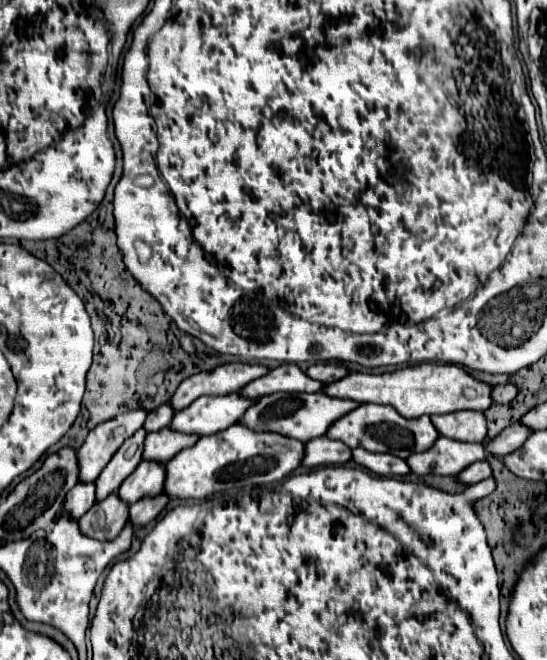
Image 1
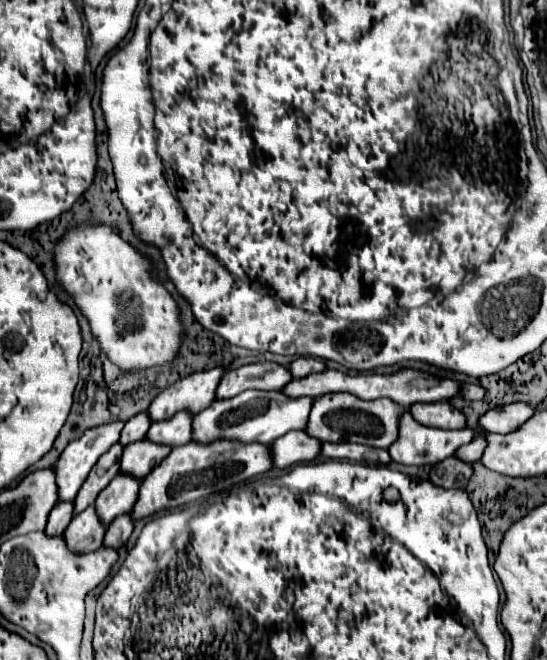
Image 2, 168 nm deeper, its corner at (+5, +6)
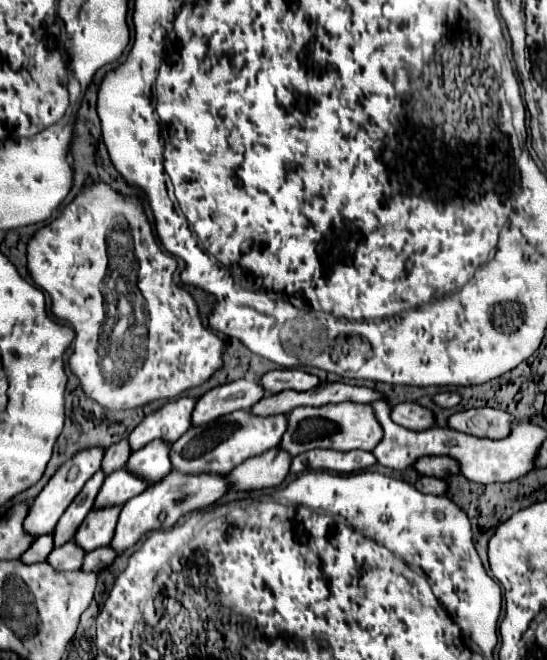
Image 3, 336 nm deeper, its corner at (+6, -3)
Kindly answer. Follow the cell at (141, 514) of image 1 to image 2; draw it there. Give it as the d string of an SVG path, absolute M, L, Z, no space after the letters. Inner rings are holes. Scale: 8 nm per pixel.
M124 513L124 515L118 515L106 529L106 539L104 539L104 545L110 545L110 547L122 547L130 533L134 529L134 519L130 513Z

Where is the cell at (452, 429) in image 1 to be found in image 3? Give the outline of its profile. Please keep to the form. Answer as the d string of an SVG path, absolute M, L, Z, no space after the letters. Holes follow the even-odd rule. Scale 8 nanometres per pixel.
M403 402L391 408L391 420L407 430L425 430L433 426L433 412L415 402Z

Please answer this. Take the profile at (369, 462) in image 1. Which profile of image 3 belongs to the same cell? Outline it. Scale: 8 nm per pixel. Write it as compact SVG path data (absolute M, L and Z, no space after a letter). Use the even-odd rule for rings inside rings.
M309 450L291 460L291 474L301 474L301 472L311 472L311 470L331 470L331 472L357 472L373 466L377 460L373 460L371 452L361 452L361 450L349 450L349 452L339 452L339 450Z

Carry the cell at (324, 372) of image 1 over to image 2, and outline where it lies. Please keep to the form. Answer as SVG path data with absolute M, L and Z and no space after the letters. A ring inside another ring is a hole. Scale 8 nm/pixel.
M300 357L290 365L290 373L294 379L302 379L310 373L322 373L322 371L326 371L326 363L314 357Z

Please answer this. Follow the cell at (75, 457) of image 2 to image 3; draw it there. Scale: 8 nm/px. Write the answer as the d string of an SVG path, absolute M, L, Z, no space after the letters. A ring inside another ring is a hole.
M89 448L89 450L81 450L77 456L73 456L71 460L67 460L53 476L51 480L47 482L47 486L39 492L39 496L31 502L29 506L29 512L25 516L25 532L33 538L37 536L43 536L43 534L49 534L53 532L57 520L61 518L61 514L65 512L65 508L73 502L73 498L81 492L83 484L101 468L101 456L103 456L105 450L101 448Z

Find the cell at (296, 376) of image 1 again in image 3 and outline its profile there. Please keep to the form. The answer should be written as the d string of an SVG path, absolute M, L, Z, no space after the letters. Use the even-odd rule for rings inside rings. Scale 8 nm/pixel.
M243 378L223 386L215 386L195 402L195 408L191 412L191 426L203 426L235 410L249 410L263 396L265 390L257 382L249 382Z

